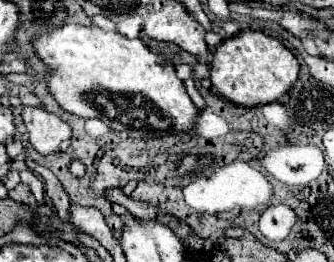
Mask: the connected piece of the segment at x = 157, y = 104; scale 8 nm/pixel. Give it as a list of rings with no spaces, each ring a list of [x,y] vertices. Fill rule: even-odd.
[[[66,23],[48,33],[32,37],[34,53],[48,65],[50,77],[46,81],[48,93],[56,103],[78,117],[100,119],[112,131],[124,131],[130,137],[168,137],[186,129],[192,129],[196,115],[200,113],[192,99],[186,95],[184,83],[176,77],[176,71],[170,63],[152,53],[140,39],[128,39],[118,31],[102,31],[96,25],[82,27],[76,23]]]

